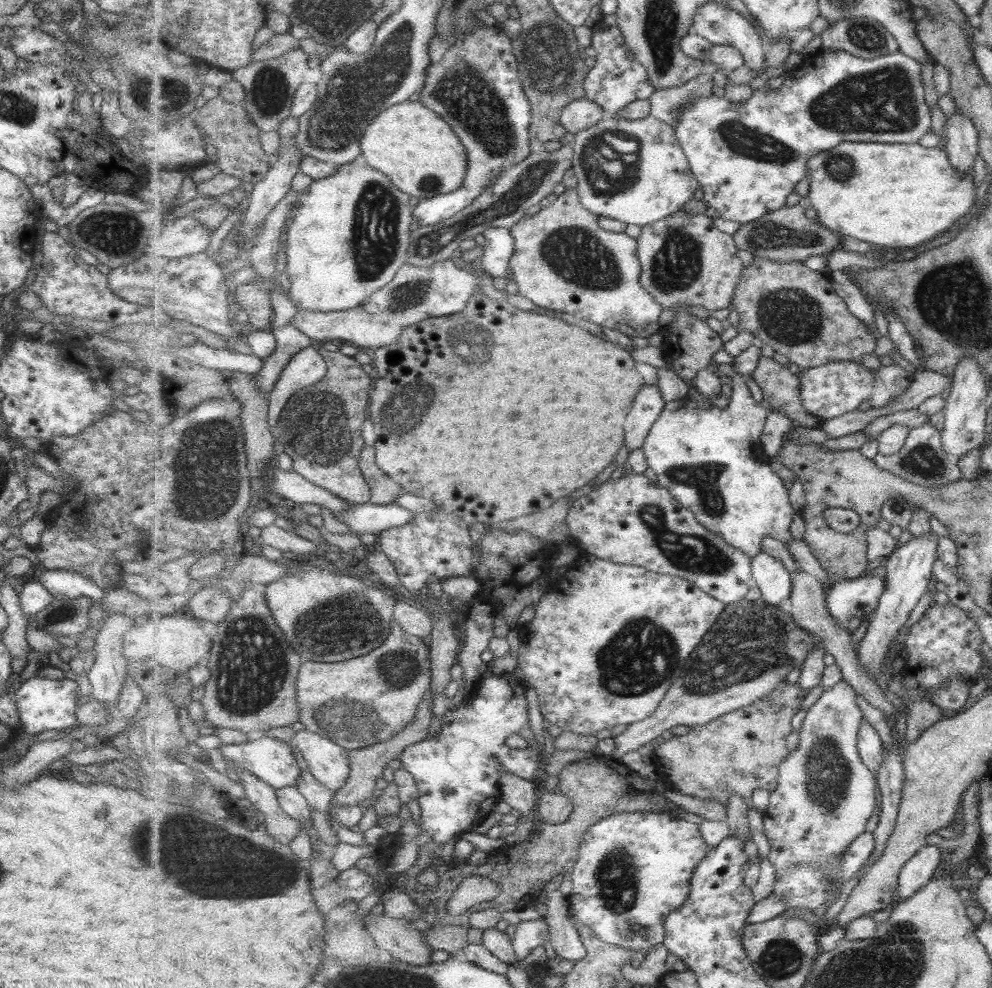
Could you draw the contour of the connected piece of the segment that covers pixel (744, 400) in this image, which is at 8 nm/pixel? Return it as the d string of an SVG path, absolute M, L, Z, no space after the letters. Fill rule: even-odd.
M723 363L716 369L738 385L731 387L733 394L725 409L719 410L713 402L701 402L701 398L681 398L680 401L669 402L652 426L643 449L659 484L669 489L683 506L692 510L703 526L720 534L730 545L753 558L763 552L765 536L773 536L785 544L793 540L789 528L796 513L789 502L789 489L785 488L783 479L773 472L771 458L765 454L760 442L769 408L753 400L753 394L745 383L747 378L736 373L732 366Z

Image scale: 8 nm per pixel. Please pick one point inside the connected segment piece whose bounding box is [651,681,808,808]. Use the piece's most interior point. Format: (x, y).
(702, 763)

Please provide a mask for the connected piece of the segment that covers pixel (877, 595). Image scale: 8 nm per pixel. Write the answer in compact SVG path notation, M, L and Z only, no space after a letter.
M869 572L856 579L833 582L826 590L829 613L843 627L855 617L870 617L887 586L886 575L883 577Z

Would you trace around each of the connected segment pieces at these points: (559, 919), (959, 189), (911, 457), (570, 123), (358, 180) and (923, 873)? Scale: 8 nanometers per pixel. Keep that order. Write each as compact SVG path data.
M559 890L547 893L545 904L548 913L544 917L550 926L550 945L557 956L577 962L587 957L580 930L570 919L570 902Z
M843 142L835 149L812 156L812 160L808 162L808 196L816 211L817 220L827 228L872 242L878 246L878 250L902 250L915 248L921 242L929 242L943 231L965 223L974 198L971 172L957 172L948 161L947 152L942 149L942 145L925 148L918 143Z
M930 423L912 428L906 443L897 454L886 455L879 452L873 459L877 463L877 467L920 486L940 488L943 484L956 482L960 479L959 468L943 450L941 433Z
M589 99L574 100L564 108L561 117L564 127L569 133L577 135L582 130L595 126L607 116L604 108Z
M347 163L338 165L335 174L314 179L293 210L287 231L287 263L289 298L299 310L333 312L355 309L378 290L387 286L408 262L412 245L411 224L414 221L412 196L401 192L381 170Z
M925 845L902 869L899 877L900 886L895 894L903 899L919 892L935 876L942 862L941 848Z

